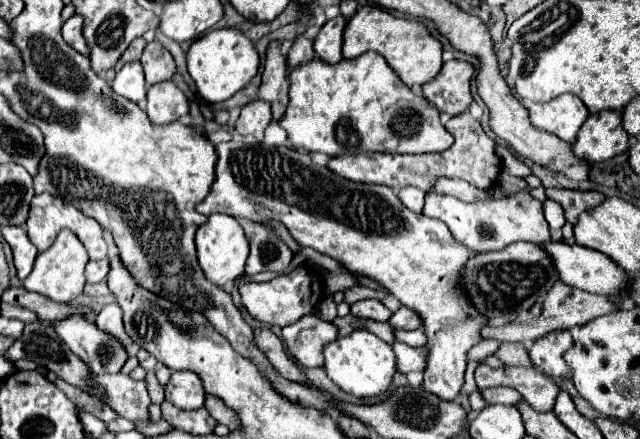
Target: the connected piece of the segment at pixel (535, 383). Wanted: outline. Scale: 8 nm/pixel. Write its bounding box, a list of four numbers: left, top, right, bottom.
[475,364,561,412]

